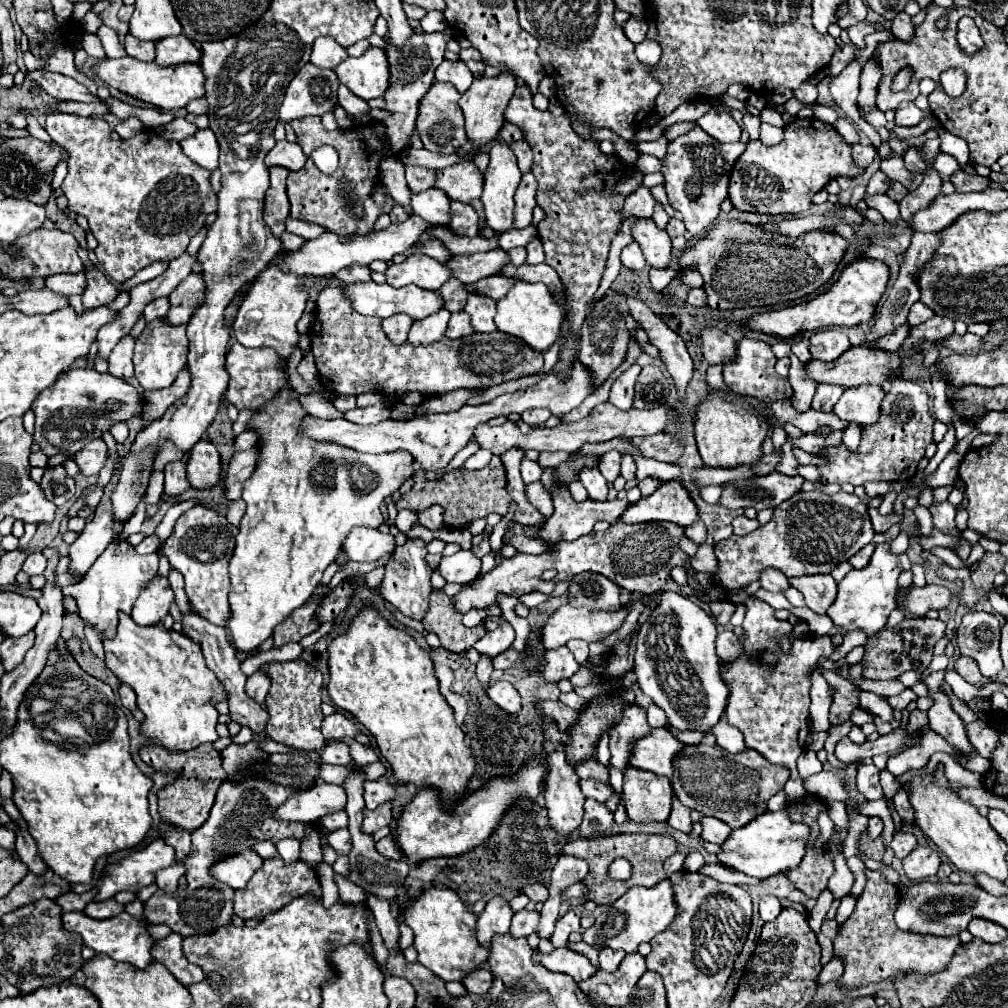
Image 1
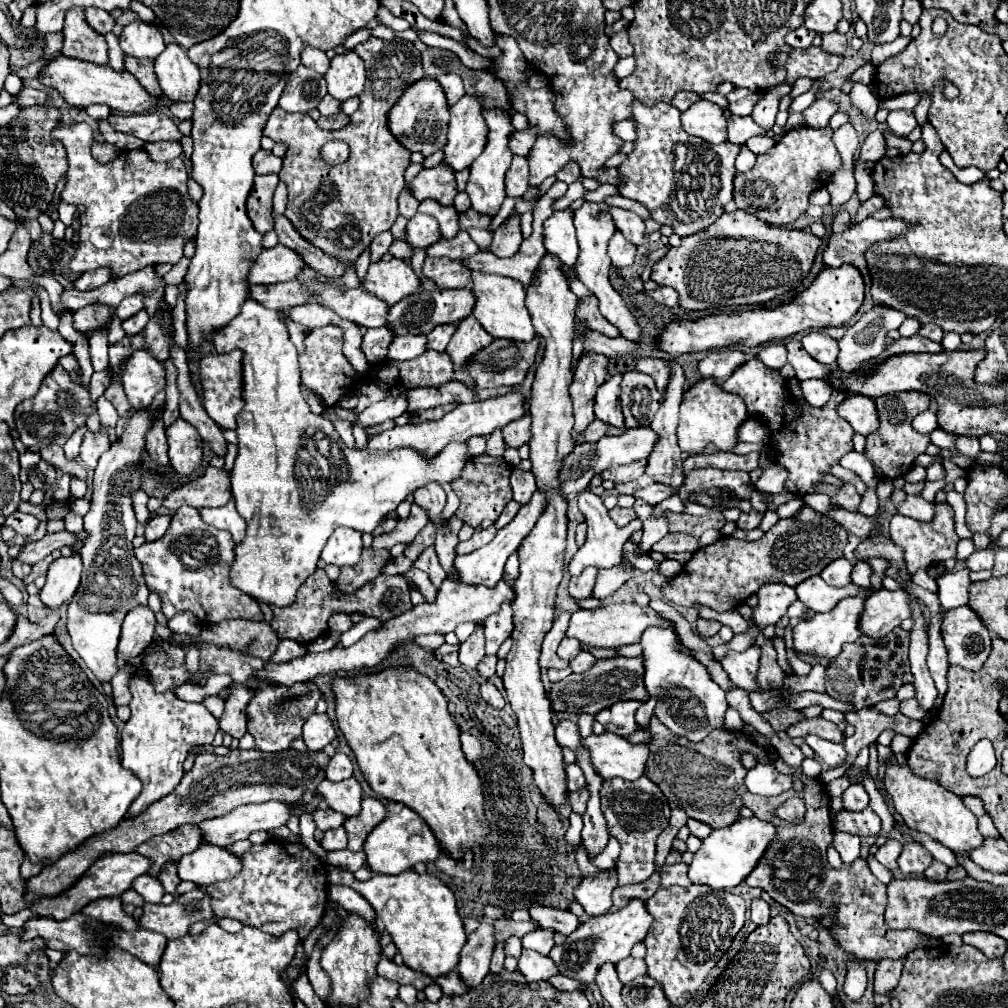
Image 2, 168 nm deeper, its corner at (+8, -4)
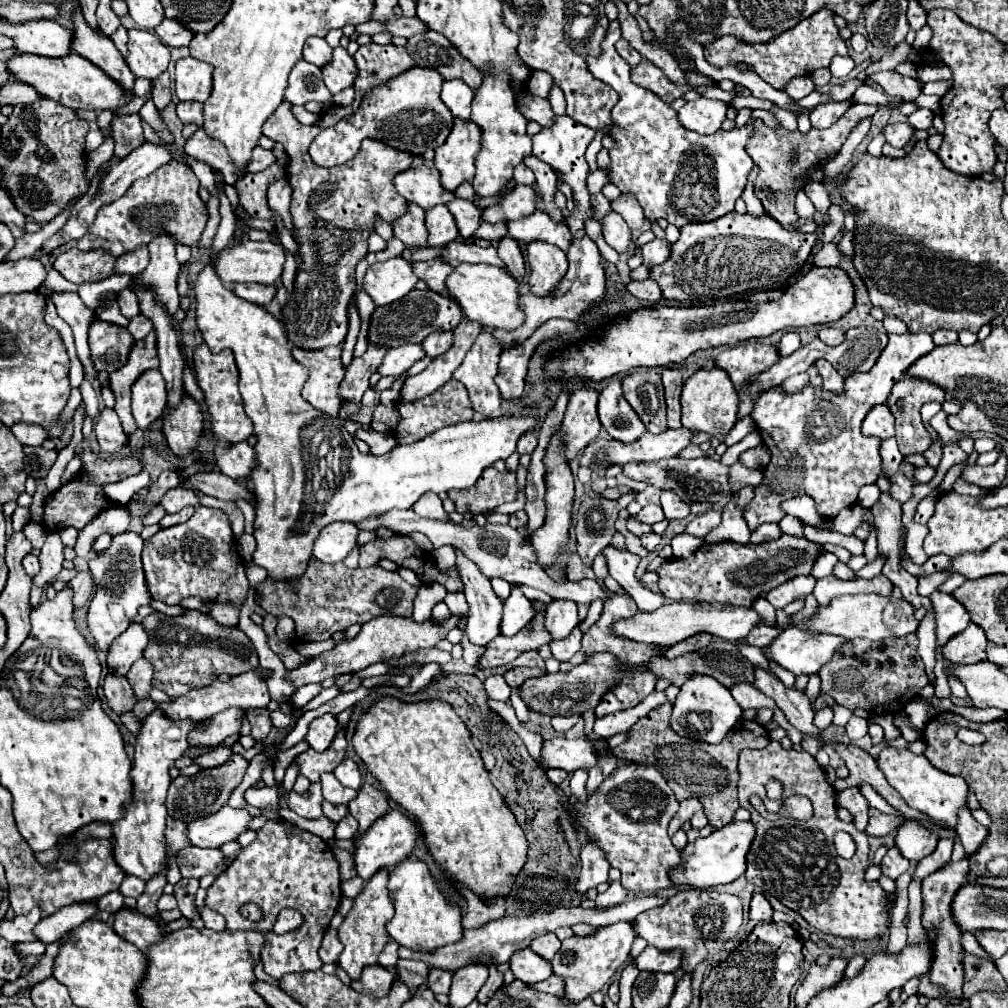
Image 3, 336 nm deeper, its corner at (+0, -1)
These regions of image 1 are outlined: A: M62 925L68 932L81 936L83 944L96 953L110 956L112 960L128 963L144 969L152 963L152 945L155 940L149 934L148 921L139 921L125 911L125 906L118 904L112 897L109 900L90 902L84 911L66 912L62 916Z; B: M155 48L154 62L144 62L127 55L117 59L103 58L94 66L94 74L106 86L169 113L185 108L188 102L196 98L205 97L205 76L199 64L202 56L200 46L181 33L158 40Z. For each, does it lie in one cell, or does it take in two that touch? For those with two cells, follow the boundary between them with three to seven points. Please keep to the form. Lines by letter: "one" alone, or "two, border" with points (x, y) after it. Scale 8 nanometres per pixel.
A: two, border (82, 911), (99, 919), (112, 917), (124, 911)
B: two, border (155, 60), (162, 66), (189, 62), (198, 63)

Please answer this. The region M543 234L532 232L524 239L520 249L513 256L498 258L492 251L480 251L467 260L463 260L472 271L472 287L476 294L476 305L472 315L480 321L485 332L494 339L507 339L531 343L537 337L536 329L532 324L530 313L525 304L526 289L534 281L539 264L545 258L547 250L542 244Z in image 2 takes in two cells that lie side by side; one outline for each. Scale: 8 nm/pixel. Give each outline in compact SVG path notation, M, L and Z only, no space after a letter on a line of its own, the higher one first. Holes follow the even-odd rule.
M532 232L531 236L524 239L520 249L513 256L498 258L492 251L480 251L467 260L466 266L473 271L482 272L484 275L498 275L517 280L525 287L534 281L539 264L545 258L547 250L542 244L543 234Z
M472 271L472 287L476 294L476 305L472 315L480 321L485 332L494 339L507 339L531 343L537 337L530 313L525 304L526 289L521 282L498 275L484 275Z

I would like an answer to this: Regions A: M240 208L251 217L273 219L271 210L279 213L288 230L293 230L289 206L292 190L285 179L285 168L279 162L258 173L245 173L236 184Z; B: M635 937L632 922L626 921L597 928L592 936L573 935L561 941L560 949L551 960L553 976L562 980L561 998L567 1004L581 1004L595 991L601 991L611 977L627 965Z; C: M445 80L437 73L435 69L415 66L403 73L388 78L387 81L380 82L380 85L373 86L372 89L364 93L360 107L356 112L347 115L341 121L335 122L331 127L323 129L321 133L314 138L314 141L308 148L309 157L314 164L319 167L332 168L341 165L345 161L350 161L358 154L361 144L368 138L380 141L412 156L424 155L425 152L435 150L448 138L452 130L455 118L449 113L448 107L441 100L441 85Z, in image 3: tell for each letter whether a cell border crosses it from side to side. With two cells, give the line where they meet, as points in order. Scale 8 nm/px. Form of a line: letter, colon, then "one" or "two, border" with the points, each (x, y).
A: two, border (284, 178), (273, 180), (267, 186), (266, 199), (271, 209)
B: one
C: one

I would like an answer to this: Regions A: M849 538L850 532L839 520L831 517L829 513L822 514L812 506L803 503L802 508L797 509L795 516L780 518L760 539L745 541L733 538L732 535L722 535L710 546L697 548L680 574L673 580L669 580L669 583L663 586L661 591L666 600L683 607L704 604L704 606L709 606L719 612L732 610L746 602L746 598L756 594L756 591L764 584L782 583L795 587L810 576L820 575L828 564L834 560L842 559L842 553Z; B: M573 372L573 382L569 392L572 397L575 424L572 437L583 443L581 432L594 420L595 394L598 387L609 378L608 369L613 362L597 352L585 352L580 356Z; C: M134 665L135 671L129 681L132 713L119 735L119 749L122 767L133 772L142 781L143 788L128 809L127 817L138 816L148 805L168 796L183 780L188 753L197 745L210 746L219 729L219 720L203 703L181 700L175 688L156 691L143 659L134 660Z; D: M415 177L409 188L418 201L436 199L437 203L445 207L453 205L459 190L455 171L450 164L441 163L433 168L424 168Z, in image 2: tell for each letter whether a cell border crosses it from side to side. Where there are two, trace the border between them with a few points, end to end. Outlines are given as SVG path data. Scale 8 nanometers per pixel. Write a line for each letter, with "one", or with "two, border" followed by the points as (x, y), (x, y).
A: one
B: one
C: one
D: one

